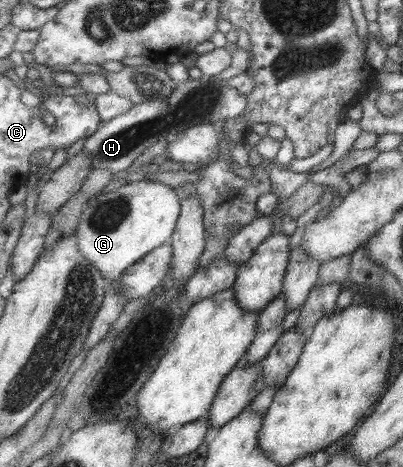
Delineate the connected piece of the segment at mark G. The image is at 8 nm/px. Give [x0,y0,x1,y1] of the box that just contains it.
[75,179,180,281]

